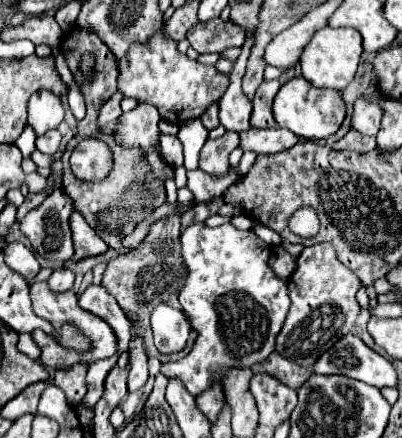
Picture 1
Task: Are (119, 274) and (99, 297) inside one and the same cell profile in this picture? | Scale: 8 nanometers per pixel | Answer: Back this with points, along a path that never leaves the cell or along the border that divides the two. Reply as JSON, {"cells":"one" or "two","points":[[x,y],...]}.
{"cells":"two","points":[[102,284],[108,290],[108,293],[116,298],[118,305],[120,305],[131,321],[132,335]]}

